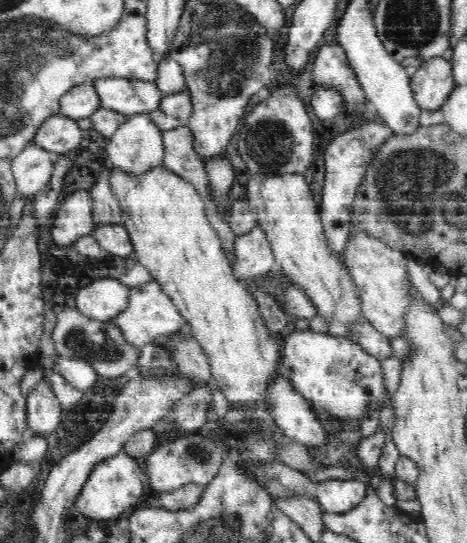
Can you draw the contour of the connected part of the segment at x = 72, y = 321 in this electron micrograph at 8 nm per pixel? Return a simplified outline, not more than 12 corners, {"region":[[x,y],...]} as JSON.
{"region":[[58,314],[58,355],[84,360],[97,378],[137,372],[142,347],[118,325]]}

